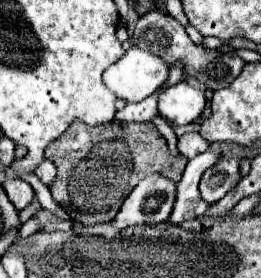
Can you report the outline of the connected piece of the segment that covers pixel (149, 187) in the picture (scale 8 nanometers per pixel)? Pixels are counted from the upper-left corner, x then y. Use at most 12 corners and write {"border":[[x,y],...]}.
{"border":[[150,174],[124,200],[114,224],[166,222],[176,184]]}

